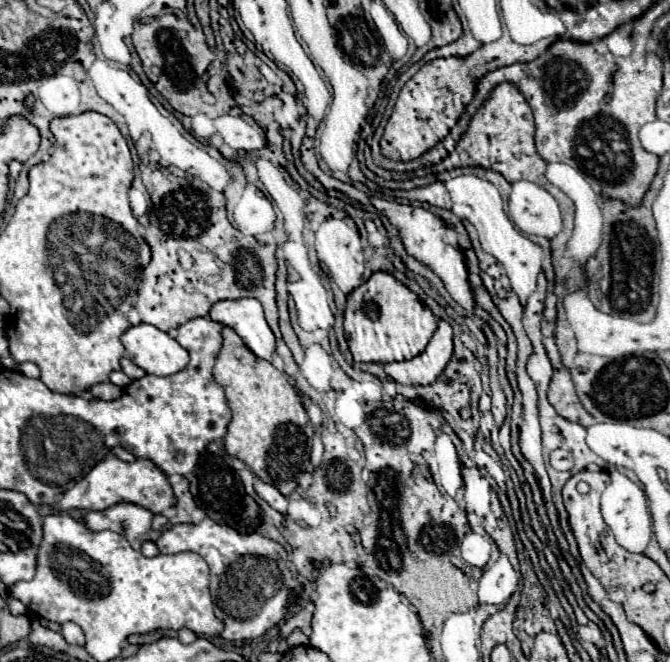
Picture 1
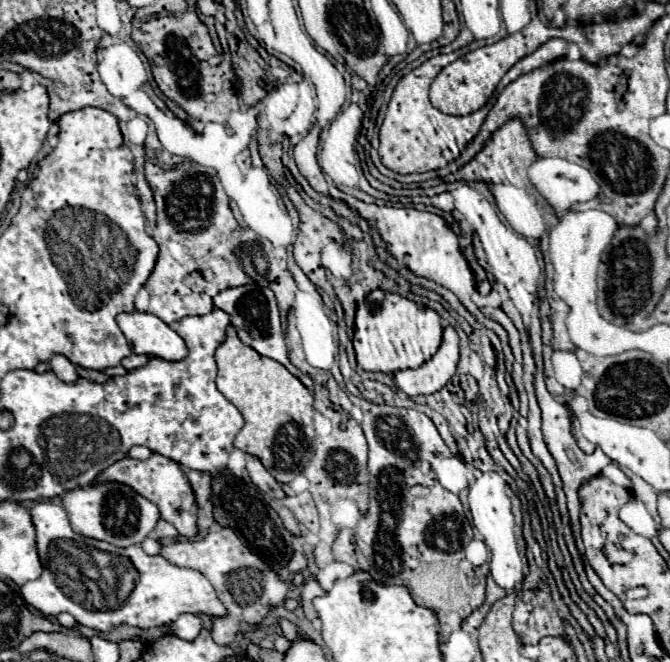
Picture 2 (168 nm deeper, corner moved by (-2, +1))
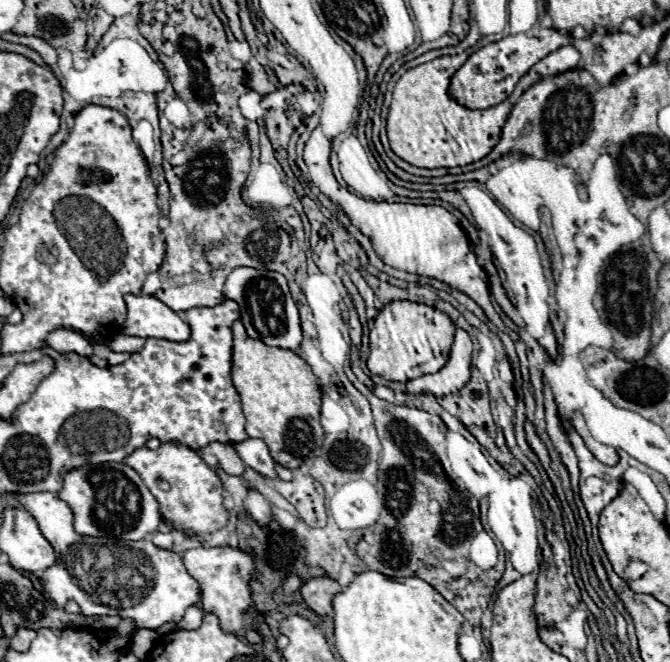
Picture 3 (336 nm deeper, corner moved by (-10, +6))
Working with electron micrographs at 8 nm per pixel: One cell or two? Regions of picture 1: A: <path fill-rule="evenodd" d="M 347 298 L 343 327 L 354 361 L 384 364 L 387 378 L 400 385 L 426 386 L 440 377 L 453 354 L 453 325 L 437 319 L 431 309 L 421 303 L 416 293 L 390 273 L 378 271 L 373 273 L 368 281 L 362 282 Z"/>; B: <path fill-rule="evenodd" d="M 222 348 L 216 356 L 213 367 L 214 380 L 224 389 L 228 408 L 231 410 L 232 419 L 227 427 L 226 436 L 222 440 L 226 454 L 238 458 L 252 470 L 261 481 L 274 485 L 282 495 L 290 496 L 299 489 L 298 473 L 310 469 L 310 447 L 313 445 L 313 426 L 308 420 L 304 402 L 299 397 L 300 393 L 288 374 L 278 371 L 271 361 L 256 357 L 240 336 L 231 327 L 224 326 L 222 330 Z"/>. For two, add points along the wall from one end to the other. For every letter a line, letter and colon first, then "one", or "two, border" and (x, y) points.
A: two, border (439, 320), (429, 341), (419, 354), (407, 360), (386, 362), (384, 364)
B: one

